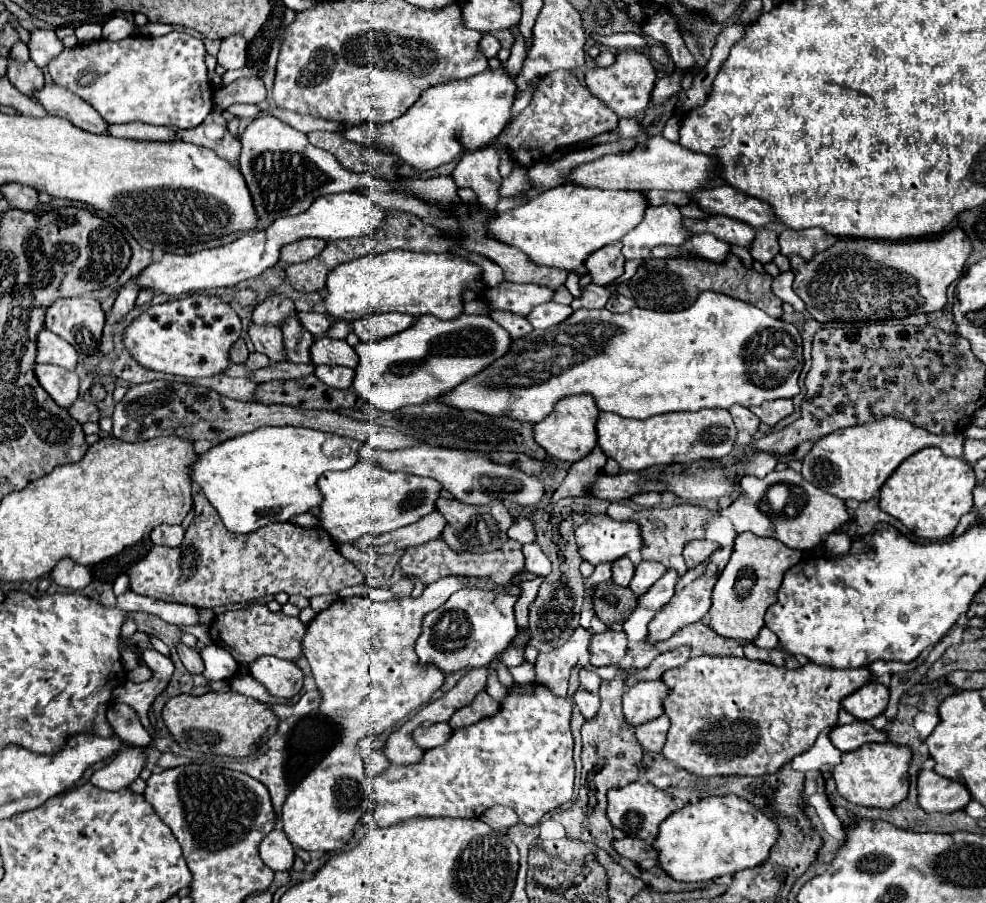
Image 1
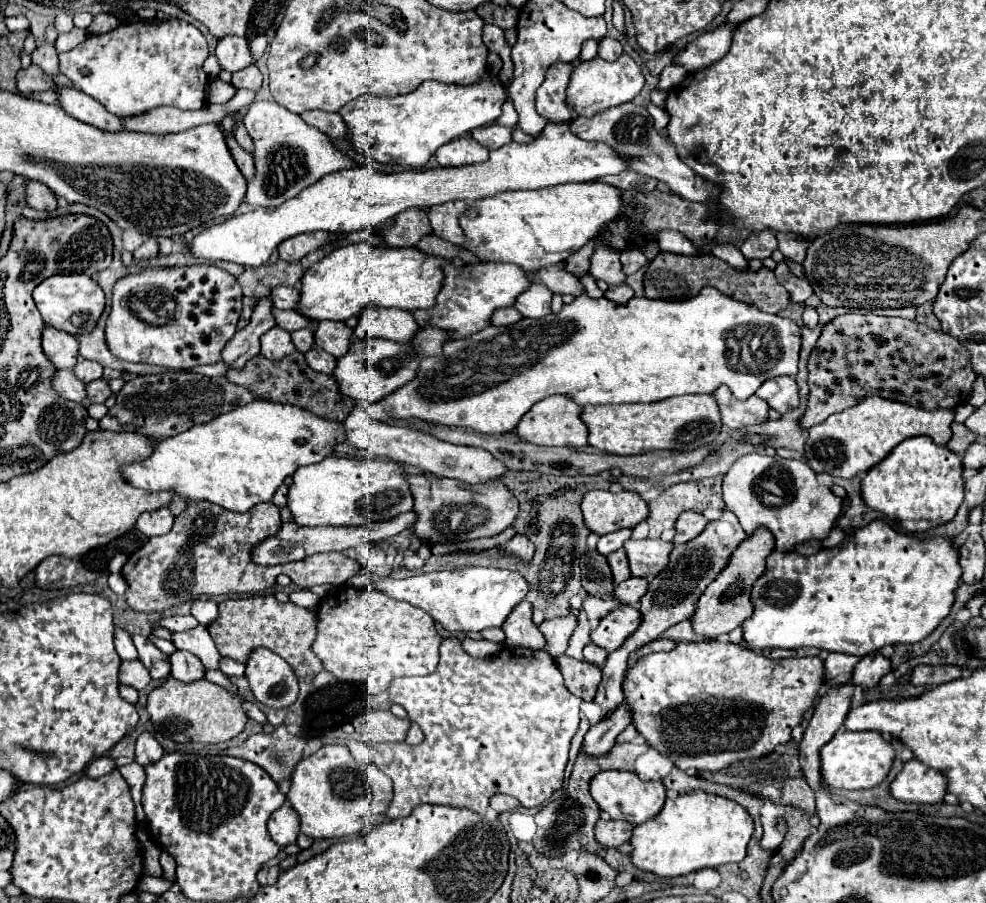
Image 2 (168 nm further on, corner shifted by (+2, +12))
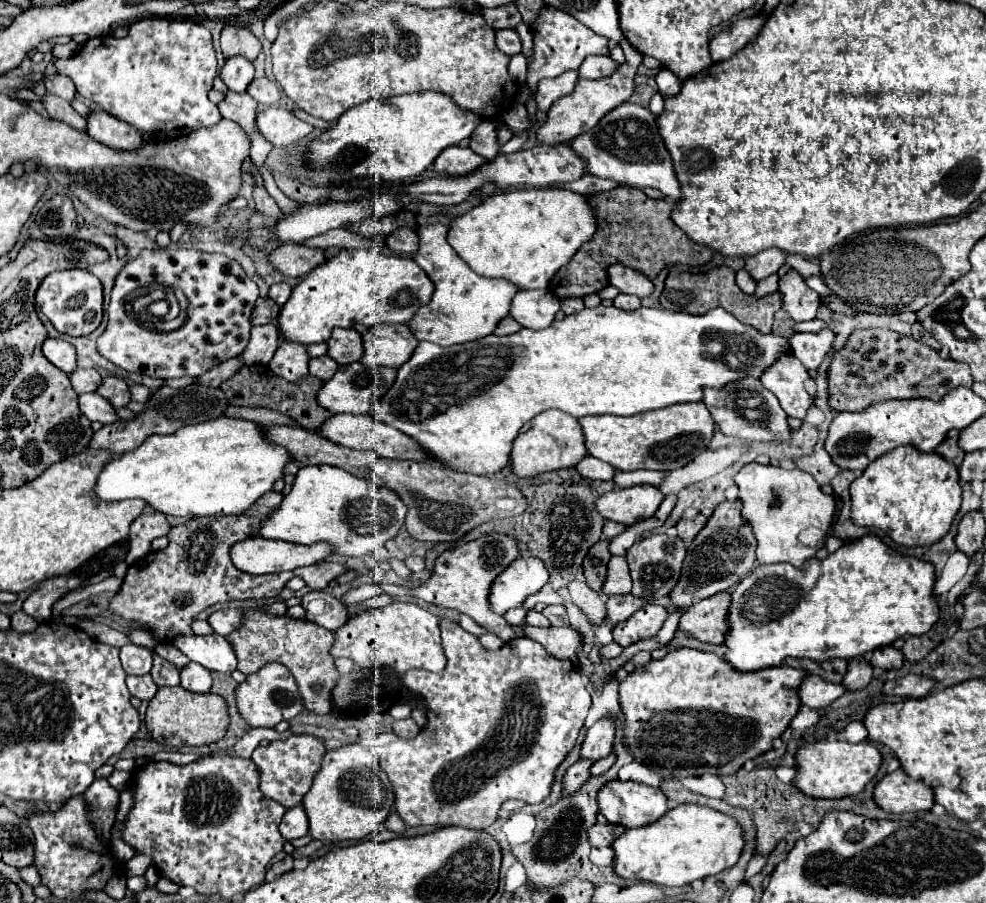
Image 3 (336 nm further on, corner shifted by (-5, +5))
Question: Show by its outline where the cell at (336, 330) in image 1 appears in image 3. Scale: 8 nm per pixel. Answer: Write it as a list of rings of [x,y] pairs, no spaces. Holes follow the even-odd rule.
[[[274,323],[252,327],[250,343],[242,351],[240,359],[244,365],[252,365],[252,363],[268,365],[268,361],[274,357],[274,351],[278,345],[280,345],[280,333]]]

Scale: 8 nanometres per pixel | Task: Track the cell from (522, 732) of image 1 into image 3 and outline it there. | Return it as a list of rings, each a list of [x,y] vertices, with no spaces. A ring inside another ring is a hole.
[[[438,617],[438,621],[440,621],[442,649],[444,649],[444,655],[446,655],[446,667],[444,667],[444,671],[442,673],[432,673],[432,671],[426,671],[426,669],[410,669],[404,675],[404,685],[410,691],[420,693],[426,699],[426,707],[428,707],[426,717],[428,717],[428,723],[422,727],[422,731],[414,739],[402,739],[402,737],[392,735],[392,733],[378,735],[376,737],[376,745],[380,749],[380,765],[382,765],[382,769],[386,771],[386,775],[390,777],[390,781],[394,785],[394,793],[396,793],[394,807],[396,807],[396,813],[400,815],[400,819],[408,827],[438,825],[440,823],[440,825],[462,825],[462,827],[468,827],[468,829],[486,829],[486,827],[490,827],[496,821],[498,809],[500,809],[500,805],[506,799],[520,799],[524,803],[540,803],[550,793],[554,771],[562,763],[562,759],[566,757],[566,753],[574,747],[576,737],[578,737],[578,733],[580,733],[580,729],[584,725],[584,719],[588,715],[588,709],[592,705],[592,701],[590,701],[590,689],[582,681],[580,669],[572,661],[562,661],[562,659],[556,659],[556,657],[548,655],[546,649],[540,643],[536,643],[536,641],[532,641],[528,637],[510,639],[500,649],[490,651],[490,649],[484,649],[480,645],[480,641],[478,641],[476,635],[464,631],[452,619]]]

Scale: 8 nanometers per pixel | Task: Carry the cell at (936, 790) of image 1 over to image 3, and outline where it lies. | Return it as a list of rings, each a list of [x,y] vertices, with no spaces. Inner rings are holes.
[[[900,769],[884,775],[874,785],[872,799],[886,813],[916,813],[928,811],[934,805],[928,785],[922,785],[922,781],[910,781]]]

